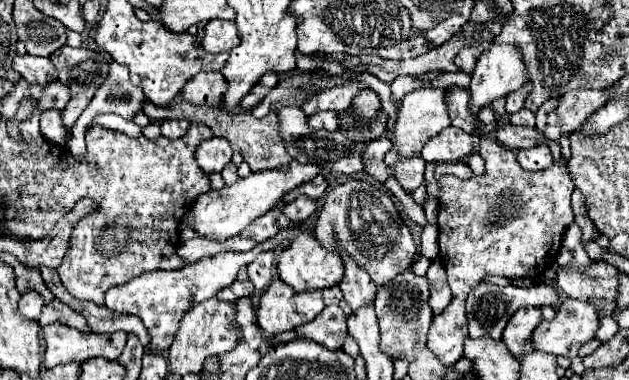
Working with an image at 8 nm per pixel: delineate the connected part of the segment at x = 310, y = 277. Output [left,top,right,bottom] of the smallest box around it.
[277,231,343,291]

